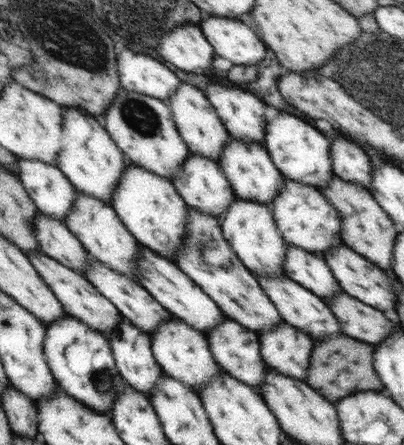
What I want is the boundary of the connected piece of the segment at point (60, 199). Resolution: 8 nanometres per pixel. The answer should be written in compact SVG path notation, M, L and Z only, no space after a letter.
M18 159L21 166L18 177L34 200L39 212L65 223L67 214L77 197L75 186L51 164L41 160Z

